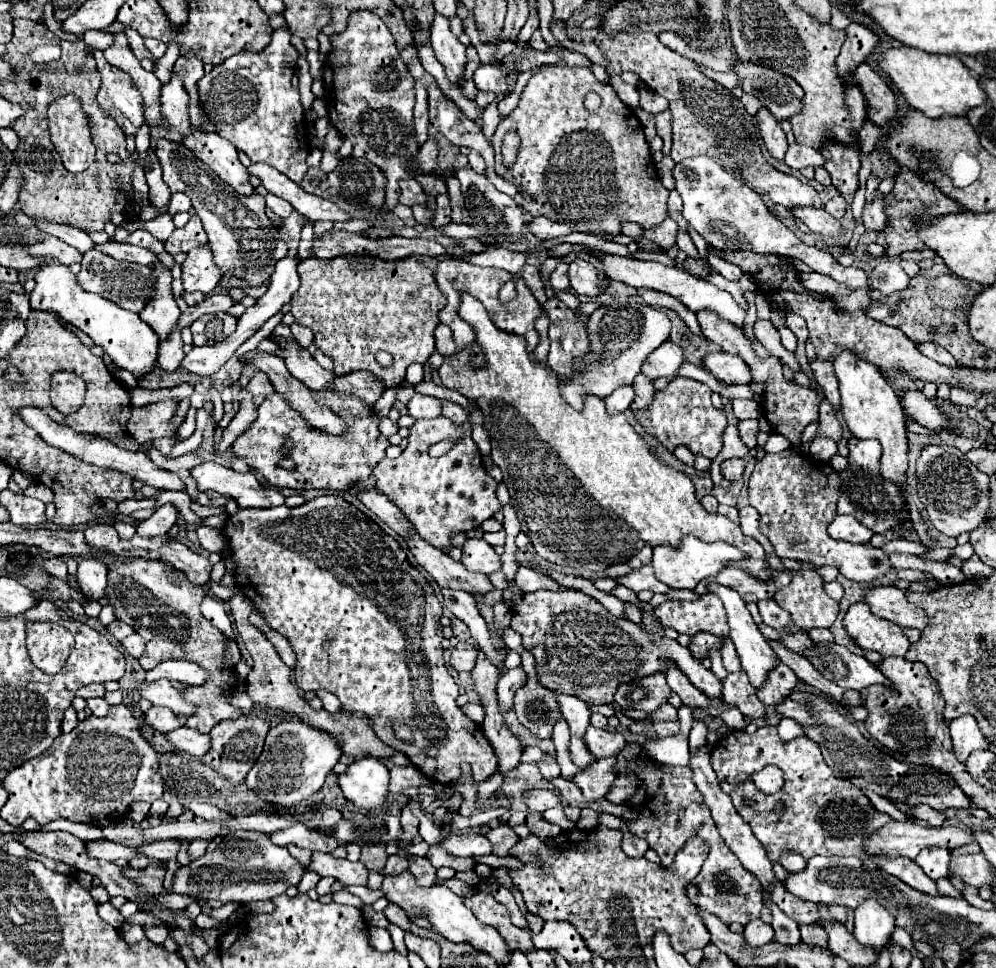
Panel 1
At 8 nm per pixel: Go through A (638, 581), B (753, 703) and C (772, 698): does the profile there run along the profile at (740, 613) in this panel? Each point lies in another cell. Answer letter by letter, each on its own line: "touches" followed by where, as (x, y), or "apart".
A: apart
B: touches (749, 680)
C: touches (767, 676)

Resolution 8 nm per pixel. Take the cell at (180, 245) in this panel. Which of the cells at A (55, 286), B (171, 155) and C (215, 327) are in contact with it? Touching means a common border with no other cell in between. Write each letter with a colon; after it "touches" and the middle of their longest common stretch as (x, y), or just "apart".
A: apart
B: touches (203, 228)
C: apart

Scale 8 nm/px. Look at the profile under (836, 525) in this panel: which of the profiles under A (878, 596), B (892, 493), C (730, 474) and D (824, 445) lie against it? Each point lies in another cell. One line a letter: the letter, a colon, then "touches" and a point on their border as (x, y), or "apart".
A: apart
B: touches (858, 520)
C: apart
D: apart

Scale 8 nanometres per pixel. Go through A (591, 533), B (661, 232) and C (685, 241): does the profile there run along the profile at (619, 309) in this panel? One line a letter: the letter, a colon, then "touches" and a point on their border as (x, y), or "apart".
A: touches (570, 404)
B: apart
C: apart

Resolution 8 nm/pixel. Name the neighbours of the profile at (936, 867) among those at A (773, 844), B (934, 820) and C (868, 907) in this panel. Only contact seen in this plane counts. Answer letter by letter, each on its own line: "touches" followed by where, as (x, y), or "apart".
A: touches (924, 871)
B: apart
C: apart

